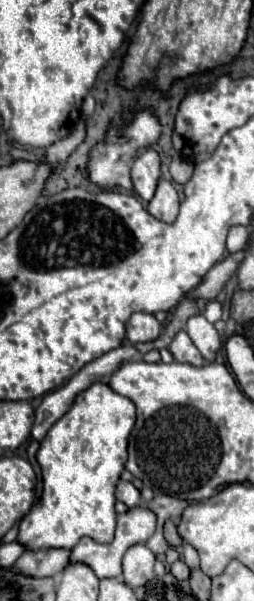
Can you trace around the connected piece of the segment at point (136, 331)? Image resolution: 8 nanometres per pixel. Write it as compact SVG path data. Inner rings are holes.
M134 312L126 324L126 338L130 344L152 342L162 334L162 330L164 326L152 314Z

